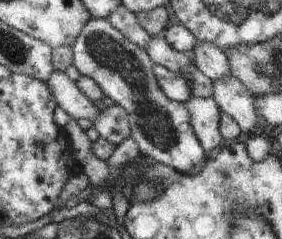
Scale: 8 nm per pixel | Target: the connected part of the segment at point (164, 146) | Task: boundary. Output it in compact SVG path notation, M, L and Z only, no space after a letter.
M107 18L93 20L85 27L73 47L73 55L79 73L92 78L115 106L127 111L132 123L132 139L141 155L169 165L180 173L191 173L210 157L197 138L193 117L185 103L172 101L157 83L155 63L148 52L128 41Z

